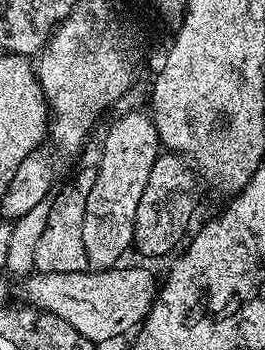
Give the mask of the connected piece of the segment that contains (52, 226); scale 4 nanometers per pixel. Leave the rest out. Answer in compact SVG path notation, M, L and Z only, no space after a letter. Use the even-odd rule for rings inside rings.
M96 167L81 169L74 180L69 181L62 192L56 191L45 214L45 228L34 254L35 268L40 273L62 274L88 269L86 248L83 247L83 221L86 212L88 193L95 184ZM59 192L59 193L58 193Z

